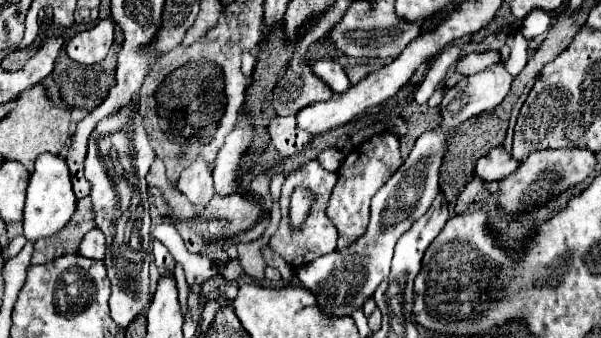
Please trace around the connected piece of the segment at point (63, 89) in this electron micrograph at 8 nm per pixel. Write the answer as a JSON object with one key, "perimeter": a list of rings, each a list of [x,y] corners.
{"perimeter":[[[115,25],[114,43],[110,47],[110,53],[108,57],[98,63],[98,65],[80,65],[76,61],[72,61],[68,55],[66,55],[66,47],[60,49],[60,55],[58,55],[58,61],[54,65],[54,71],[52,71],[52,77],[56,81],[56,85],[60,87],[60,93],[62,93],[62,101],[68,105],[68,107],[80,107],[80,109],[86,109],[86,111],[92,111],[94,107],[98,107],[106,95],[108,95],[108,89],[110,85],[106,83],[114,83],[114,75],[116,75],[116,57],[118,57],[118,51],[122,49],[122,30],[118,25]]]}

